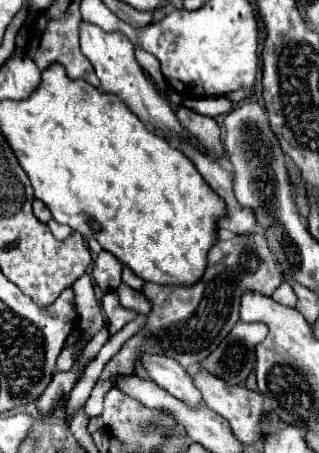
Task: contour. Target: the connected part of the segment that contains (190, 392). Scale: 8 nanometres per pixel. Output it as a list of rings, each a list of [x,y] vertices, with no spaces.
[[[142,354],[140,360],[148,376],[158,386],[162,386],[164,390],[170,390],[170,394],[182,398],[184,402],[190,402],[190,404],[202,402],[202,394],[198,394],[198,388],[190,382],[186,368],[182,368],[176,360],[162,354]]]

